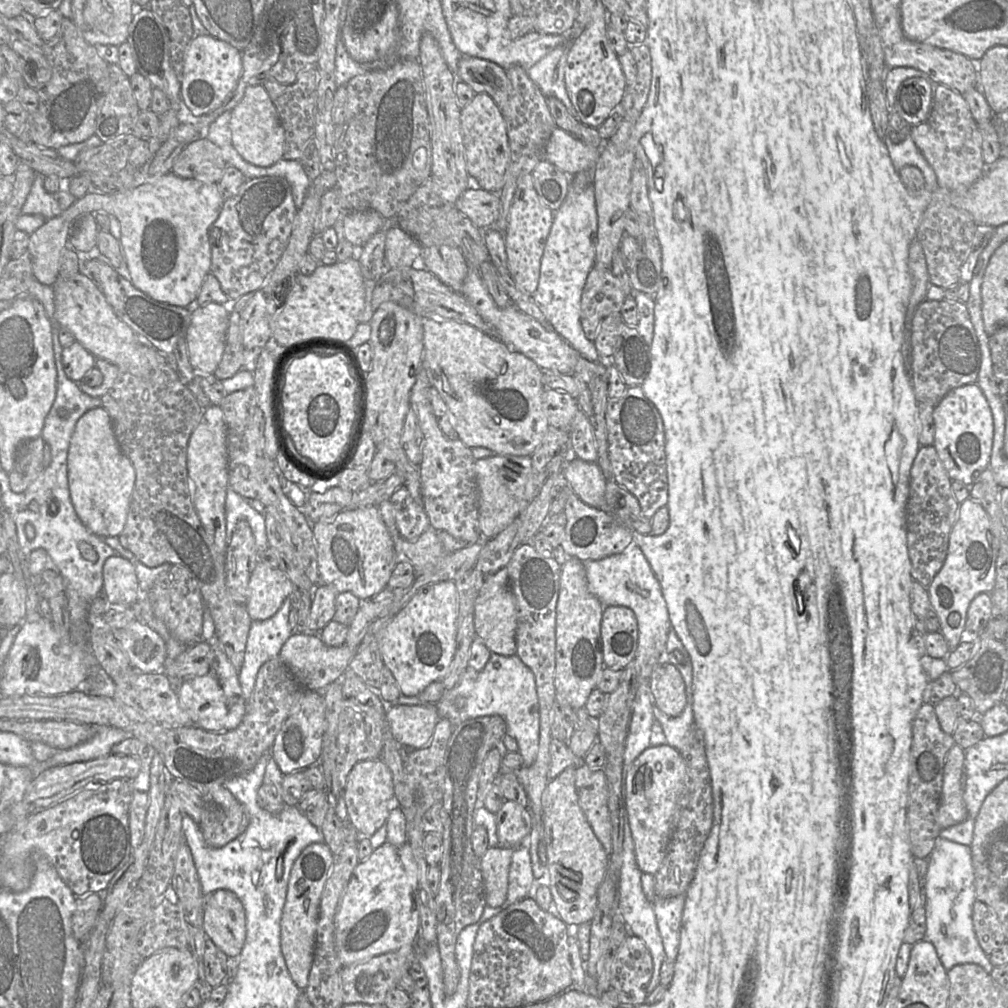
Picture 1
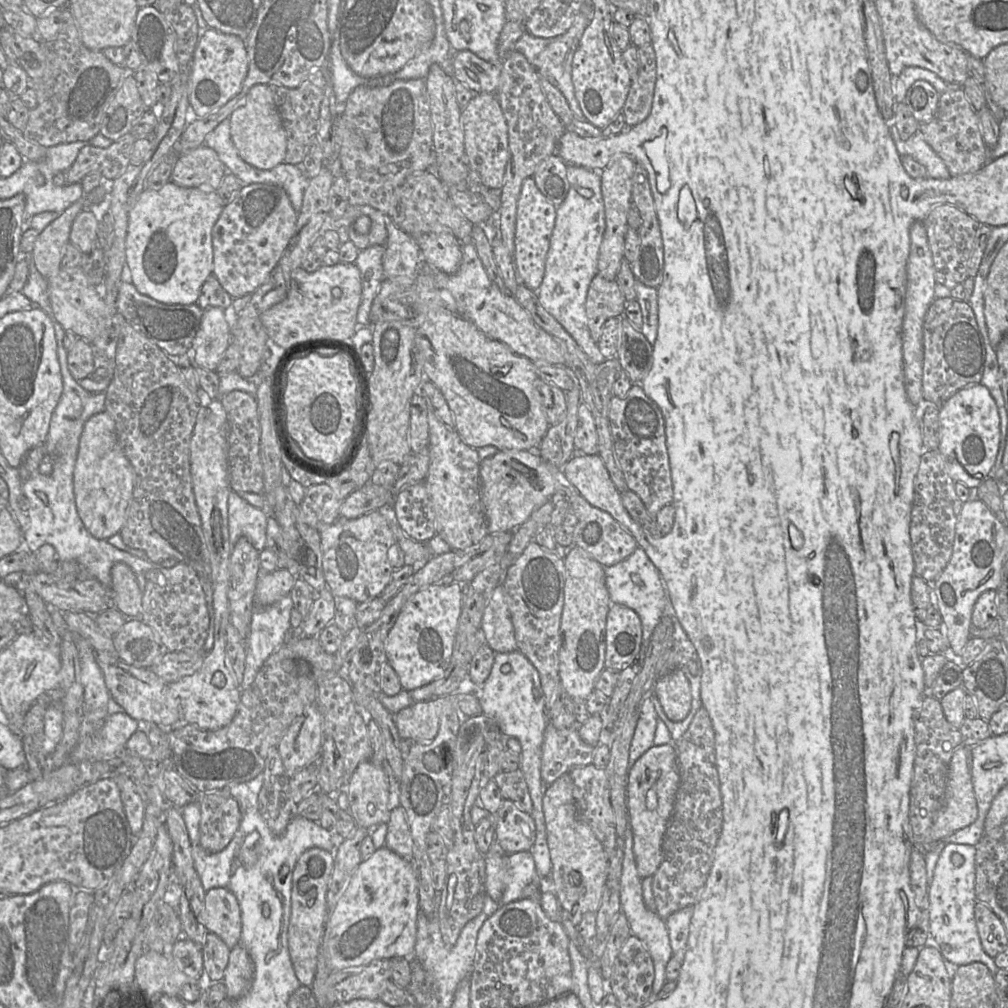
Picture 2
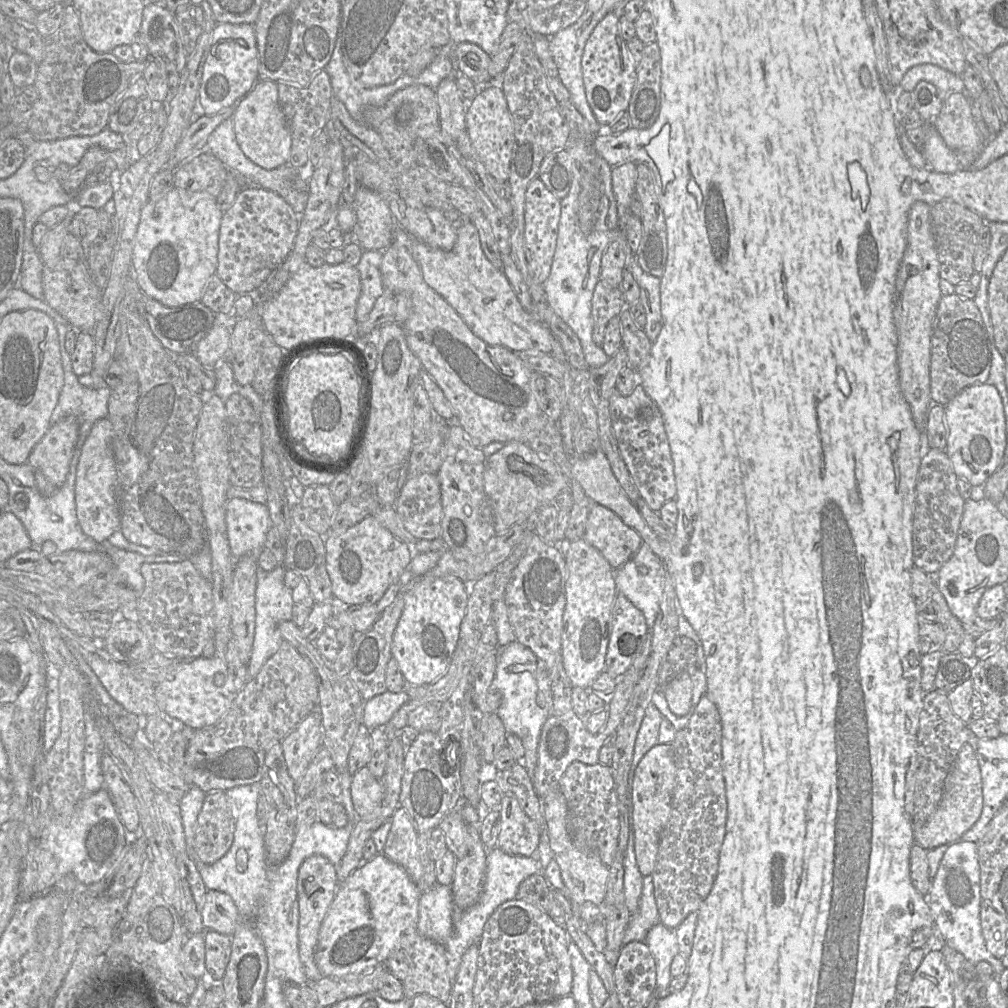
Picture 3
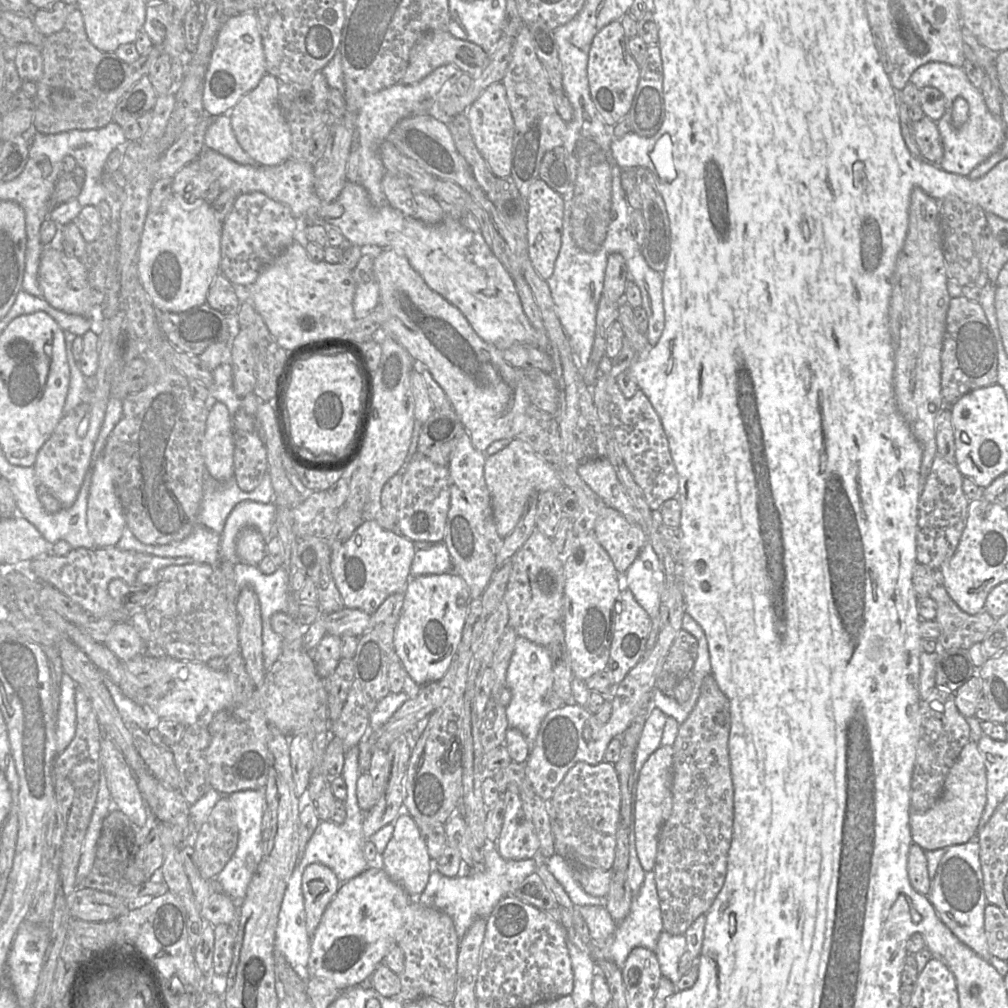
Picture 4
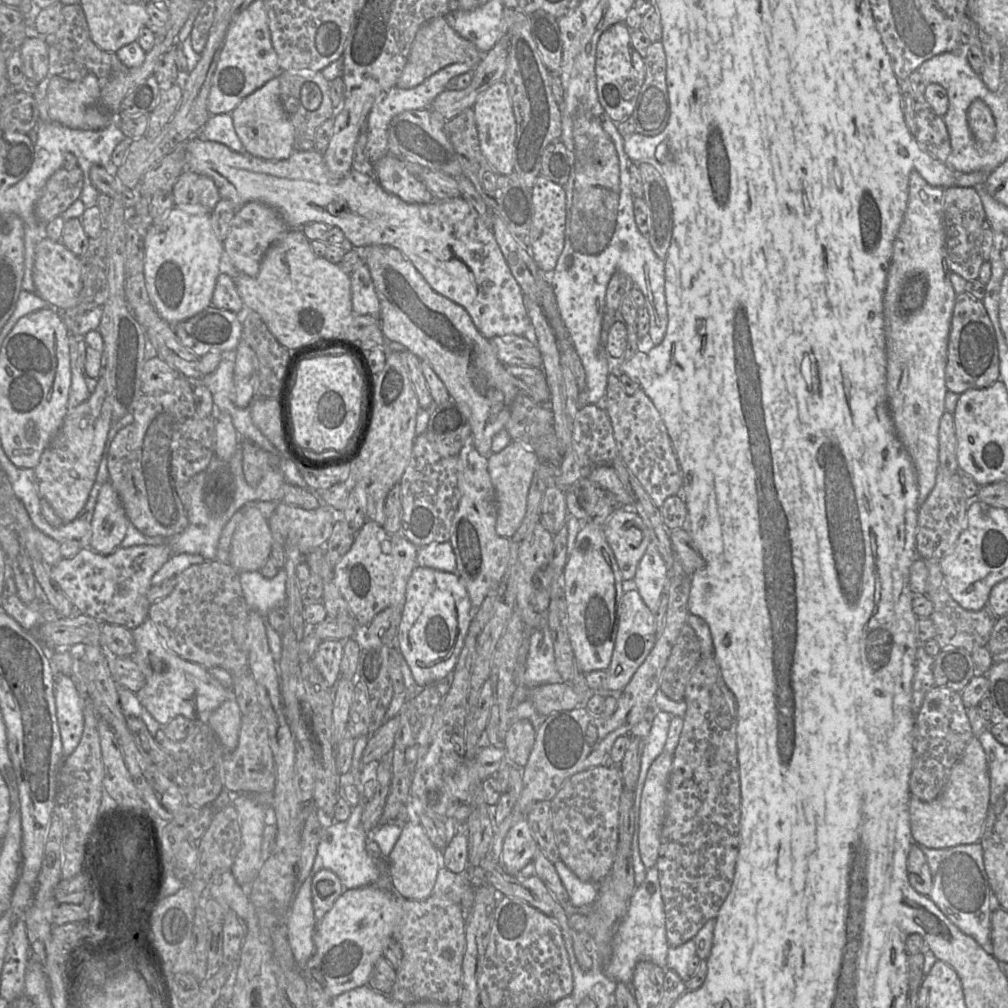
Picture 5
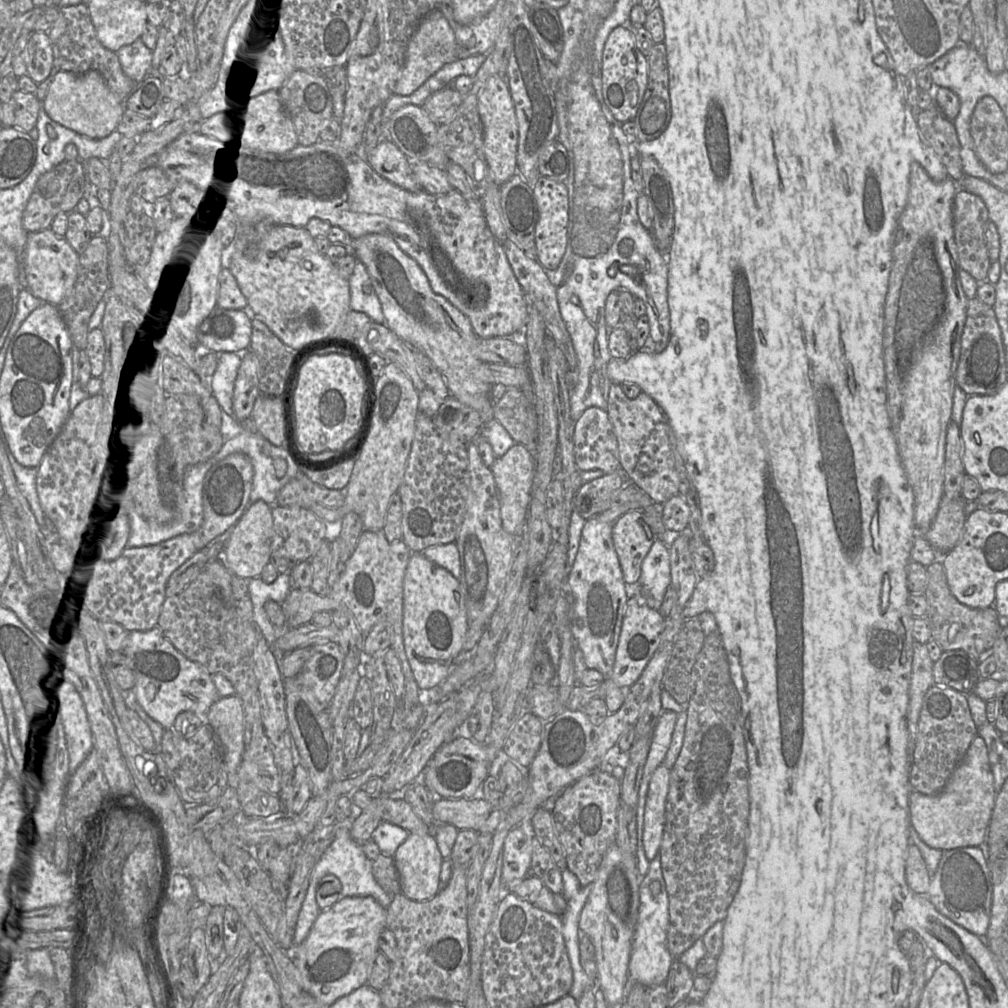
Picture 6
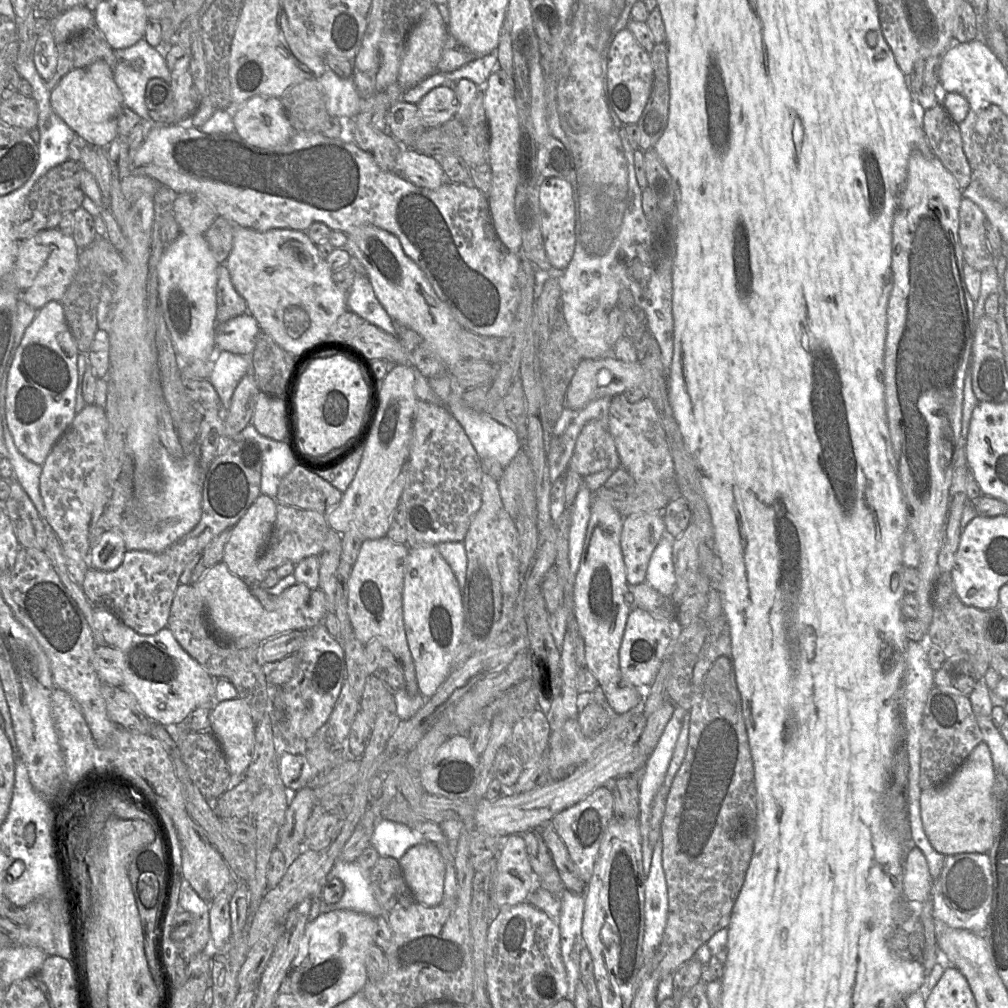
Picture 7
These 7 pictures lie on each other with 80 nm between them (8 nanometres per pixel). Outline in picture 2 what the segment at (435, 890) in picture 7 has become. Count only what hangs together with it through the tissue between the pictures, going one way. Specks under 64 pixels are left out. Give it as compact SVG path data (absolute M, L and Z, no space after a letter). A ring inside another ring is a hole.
M399 806L390 811L385 847L412 862L413 839L404 809Z

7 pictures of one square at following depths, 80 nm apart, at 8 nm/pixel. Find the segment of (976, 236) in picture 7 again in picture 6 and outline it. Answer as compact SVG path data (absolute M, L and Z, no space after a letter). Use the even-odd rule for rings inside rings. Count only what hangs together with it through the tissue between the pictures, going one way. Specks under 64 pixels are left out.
M958 189L954 196L952 213L959 268L968 272L977 282L987 281L991 260L985 241L985 225L989 218L982 199L964 189Z

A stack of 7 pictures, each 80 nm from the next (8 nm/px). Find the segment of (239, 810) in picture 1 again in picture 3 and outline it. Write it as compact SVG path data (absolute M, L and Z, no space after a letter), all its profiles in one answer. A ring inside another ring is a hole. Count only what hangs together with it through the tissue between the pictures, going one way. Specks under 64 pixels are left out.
M224 790L208 793L198 817L194 850L199 860L213 864L230 849L236 830L237 808Z

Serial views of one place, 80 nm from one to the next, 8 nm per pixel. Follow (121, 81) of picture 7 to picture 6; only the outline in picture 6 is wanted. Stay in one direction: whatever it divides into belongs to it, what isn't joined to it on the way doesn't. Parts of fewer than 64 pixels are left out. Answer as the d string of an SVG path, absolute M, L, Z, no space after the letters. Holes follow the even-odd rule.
M140 39L121 47L116 53L125 75L137 84L153 73L152 50L148 49Z

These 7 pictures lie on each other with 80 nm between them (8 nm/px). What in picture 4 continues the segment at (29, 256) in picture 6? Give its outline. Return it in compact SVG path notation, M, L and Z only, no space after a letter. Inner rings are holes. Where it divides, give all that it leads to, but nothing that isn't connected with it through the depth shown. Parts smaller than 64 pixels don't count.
M44 246L38 272L42 297L55 309L89 317L92 314L87 274L80 259L70 257L60 247Z

